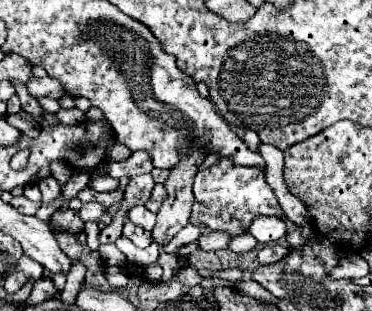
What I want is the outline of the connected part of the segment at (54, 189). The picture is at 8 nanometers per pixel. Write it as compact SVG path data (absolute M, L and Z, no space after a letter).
M50 175L50 179L40 181L38 187L40 187L40 193L42 193L42 203L54 201L54 199L58 199L58 197L62 195L62 191L60 191L60 183L58 183L52 175Z

